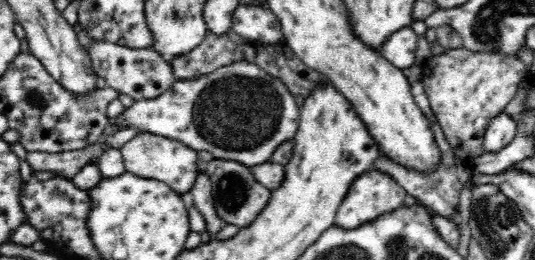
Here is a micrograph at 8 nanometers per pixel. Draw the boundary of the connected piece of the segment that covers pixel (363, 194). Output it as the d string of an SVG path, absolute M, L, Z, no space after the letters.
M370 168L367 172L362 173L349 187L347 196L339 205L335 215L335 224L347 230L355 229L364 223L377 219L379 215L395 211L397 207L403 206L405 197L408 195L387 172Z

